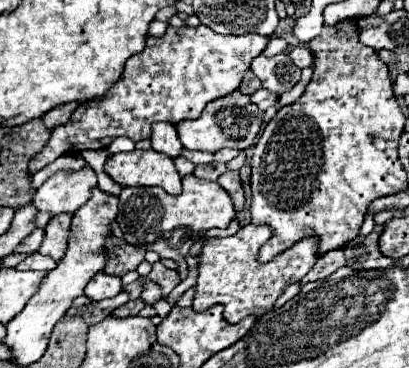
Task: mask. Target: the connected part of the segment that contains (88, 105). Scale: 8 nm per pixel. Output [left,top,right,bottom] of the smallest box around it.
[28,25,268,175]

